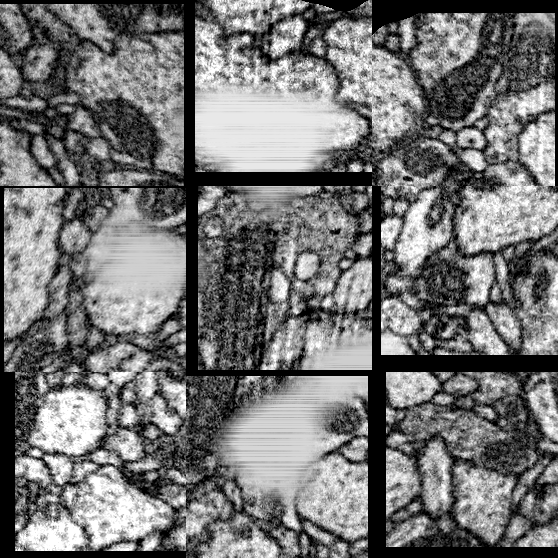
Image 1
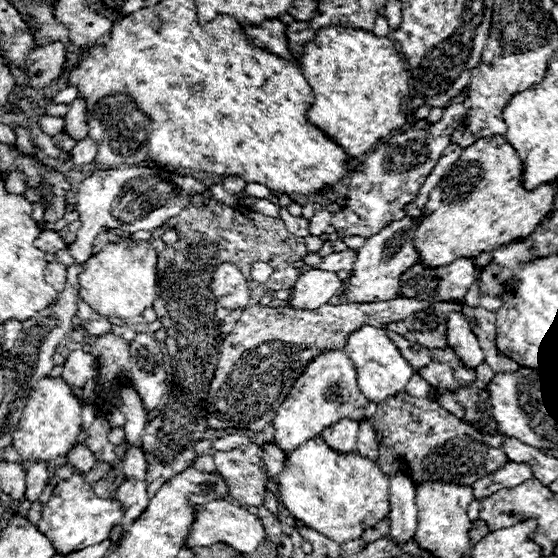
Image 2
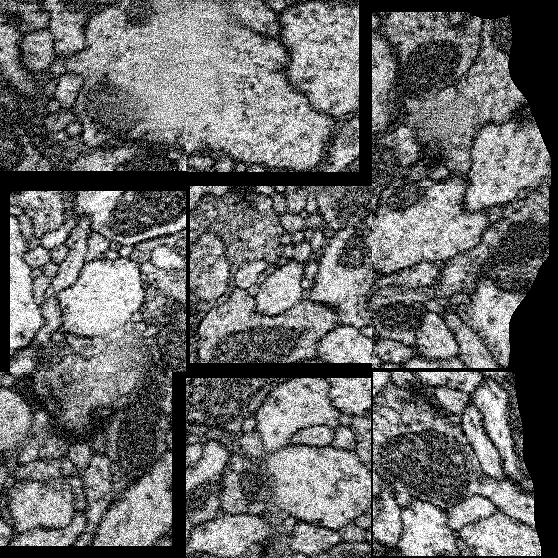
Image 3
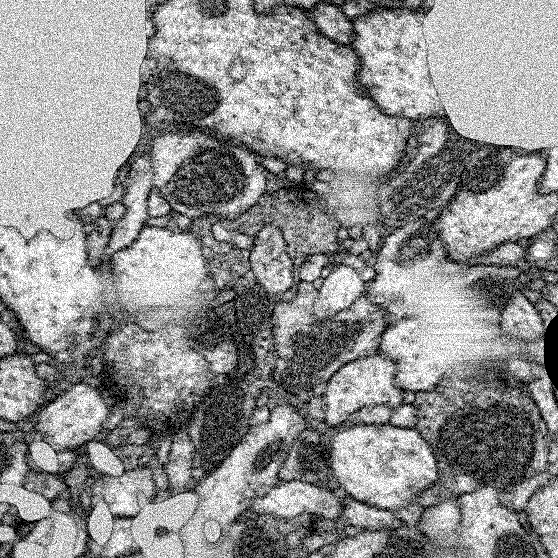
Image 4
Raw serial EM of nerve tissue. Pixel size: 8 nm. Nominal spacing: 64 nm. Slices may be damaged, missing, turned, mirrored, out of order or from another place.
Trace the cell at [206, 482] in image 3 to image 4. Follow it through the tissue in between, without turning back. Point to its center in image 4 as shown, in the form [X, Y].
[253, 468]

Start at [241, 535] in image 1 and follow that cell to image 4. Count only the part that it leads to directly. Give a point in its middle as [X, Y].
[291, 499]

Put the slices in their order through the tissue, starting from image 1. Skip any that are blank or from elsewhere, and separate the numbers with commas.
1, 2, 3, 4

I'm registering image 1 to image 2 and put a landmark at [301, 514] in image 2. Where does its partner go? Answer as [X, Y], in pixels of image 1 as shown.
[318, 521]

